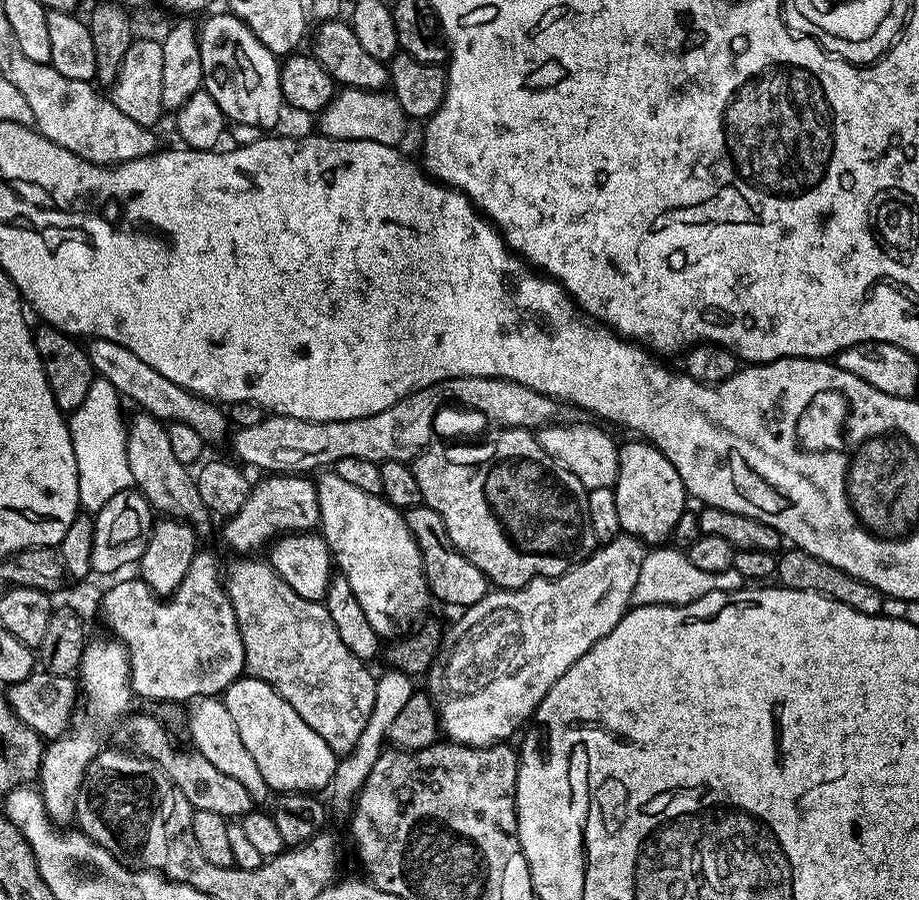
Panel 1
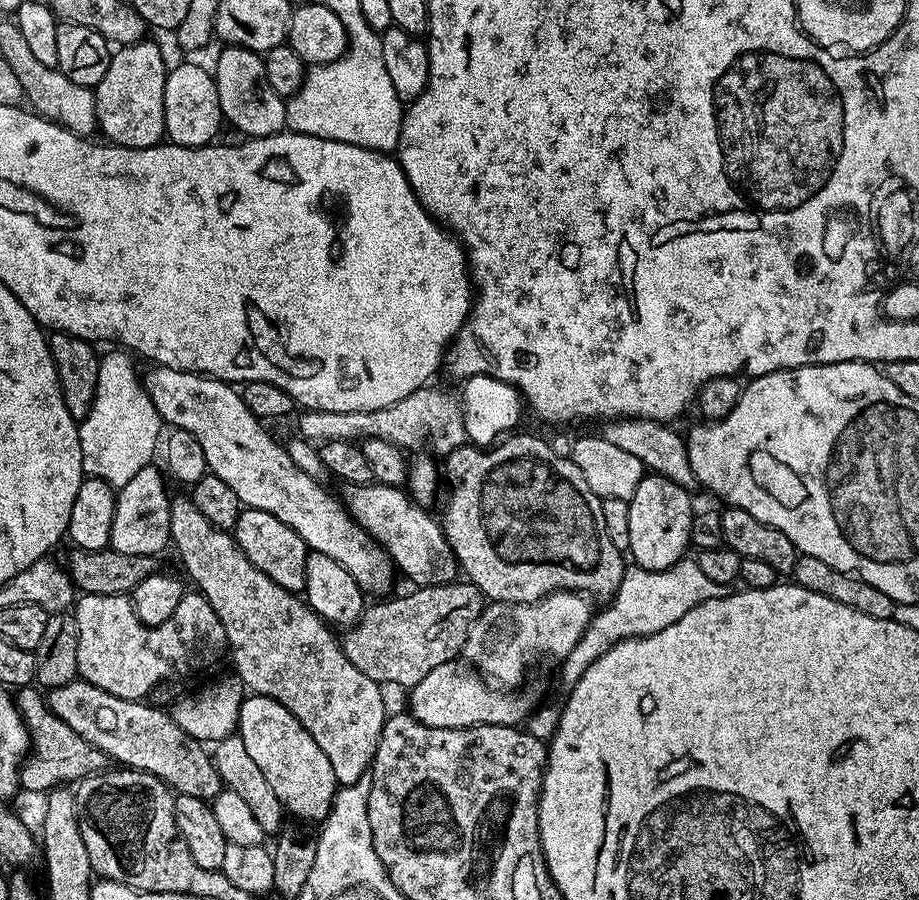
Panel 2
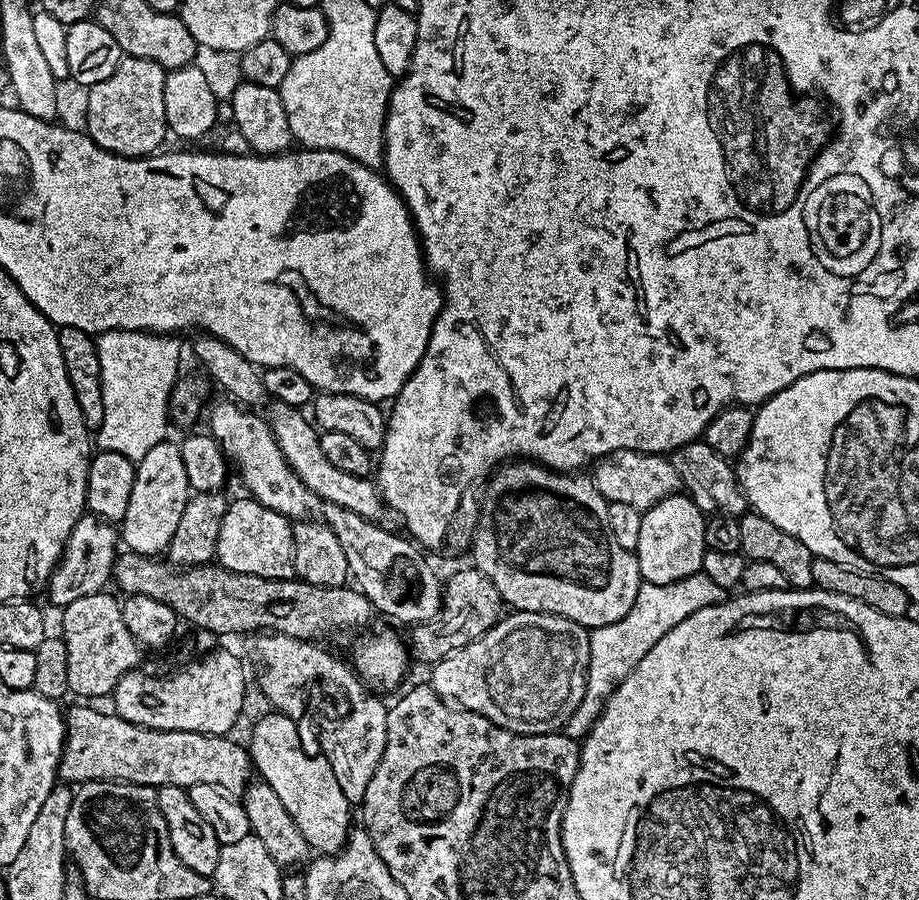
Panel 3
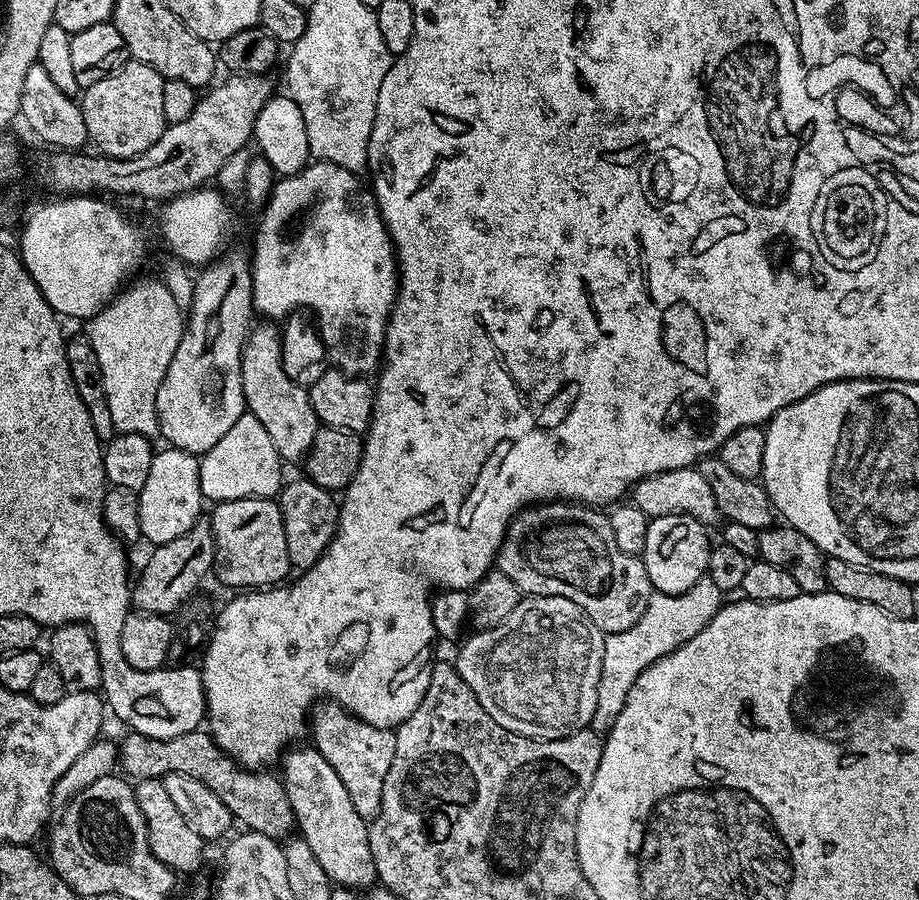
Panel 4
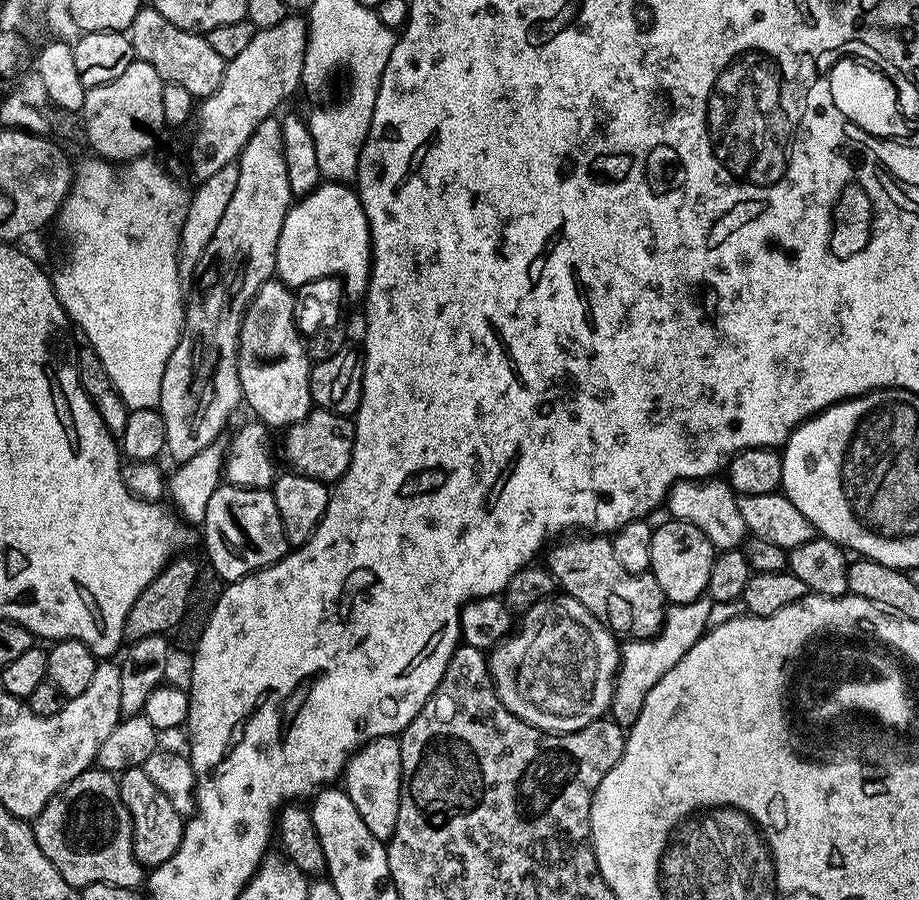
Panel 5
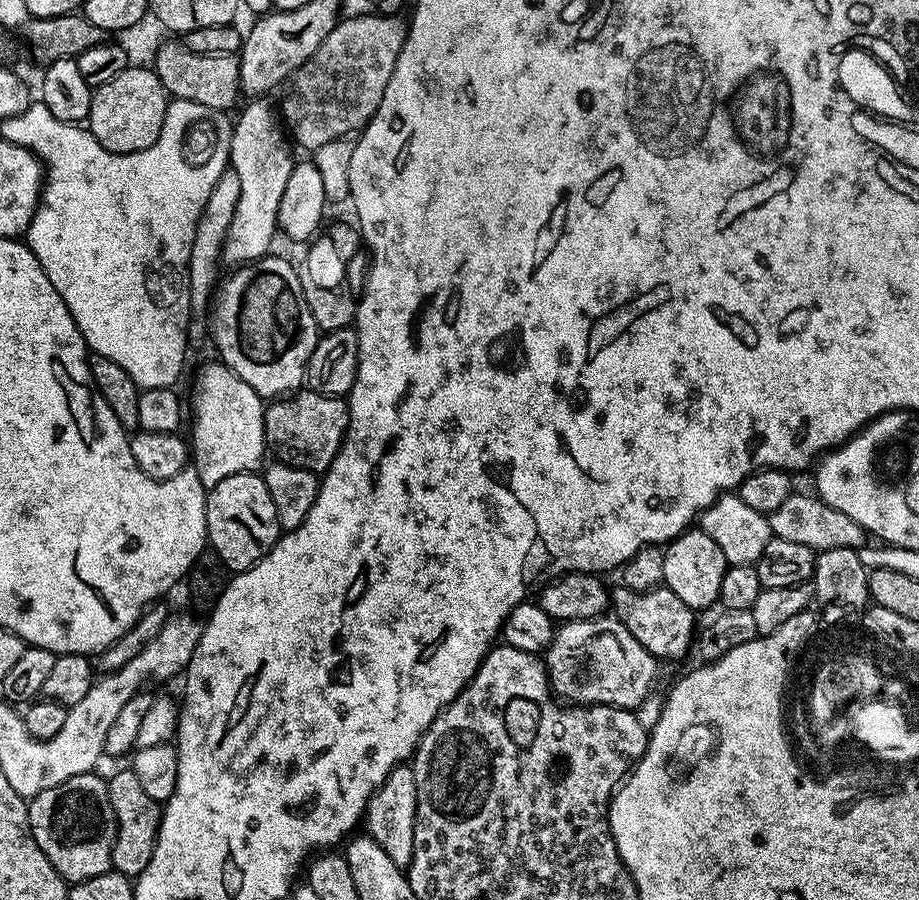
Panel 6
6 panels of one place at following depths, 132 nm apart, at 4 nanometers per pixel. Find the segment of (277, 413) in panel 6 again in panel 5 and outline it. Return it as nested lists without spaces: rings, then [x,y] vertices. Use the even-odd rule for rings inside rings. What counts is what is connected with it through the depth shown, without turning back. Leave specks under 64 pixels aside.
[[[313,407],[298,422],[294,422],[283,433],[284,456],[288,459],[287,467],[294,472],[301,472],[315,480],[335,482],[348,472],[354,454],[356,425],[349,417],[339,416],[330,410]]]

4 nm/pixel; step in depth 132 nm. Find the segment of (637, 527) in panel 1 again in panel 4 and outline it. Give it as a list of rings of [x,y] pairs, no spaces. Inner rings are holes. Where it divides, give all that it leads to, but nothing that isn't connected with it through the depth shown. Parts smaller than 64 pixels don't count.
[[[666,514],[649,519],[642,559],[655,591],[682,594],[706,575],[712,549],[708,532],[709,529],[705,525],[682,514]]]

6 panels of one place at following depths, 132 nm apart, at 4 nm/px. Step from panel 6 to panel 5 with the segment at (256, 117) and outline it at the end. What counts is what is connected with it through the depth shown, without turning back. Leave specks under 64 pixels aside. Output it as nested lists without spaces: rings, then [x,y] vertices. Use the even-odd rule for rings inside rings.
[[[273,115],[258,122],[258,130],[250,134],[250,140],[240,151],[238,187],[230,198],[230,206],[226,206],[226,214],[222,214],[222,222],[218,222],[218,230],[214,230],[214,238],[210,238],[210,246],[206,246],[206,254],[202,254],[202,262],[198,262],[192,274],[193,288],[192,292],[190,288],[187,293],[184,309],[184,332],[180,336],[178,346],[174,346],[174,354],[170,354],[170,362],[166,362],[166,374],[162,374],[162,394],[158,411],[162,414],[166,426],[164,447],[167,455],[172,455],[176,462],[194,458],[206,446],[219,441],[222,436],[220,431],[227,426],[232,411],[238,406],[241,407],[236,355],[240,345],[242,318],[257,290],[265,282],[273,279],[276,271],[276,247],[282,234],[282,222],[293,203],[290,178],[286,178],[282,126],[280,120]]]

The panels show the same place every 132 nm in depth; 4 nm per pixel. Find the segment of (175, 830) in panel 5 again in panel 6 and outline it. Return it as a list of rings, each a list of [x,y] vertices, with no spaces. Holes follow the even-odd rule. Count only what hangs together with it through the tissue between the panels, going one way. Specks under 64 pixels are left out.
[[[124,766],[121,772],[107,777],[110,806],[114,806],[116,819],[116,837],[112,851],[112,867],[117,872],[129,878],[135,878],[146,870],[150,862],[150,854],[154,854],[154,846],[160,829],[161,805],[150,794],[146,794],[138,782],[138,774],[132,772],[131,767]]]

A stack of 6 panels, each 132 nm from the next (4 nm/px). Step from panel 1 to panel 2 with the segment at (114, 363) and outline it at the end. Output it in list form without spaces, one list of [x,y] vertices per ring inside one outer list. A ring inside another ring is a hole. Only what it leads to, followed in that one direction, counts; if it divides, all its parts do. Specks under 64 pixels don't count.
[[[159,366],[149,369],[142,376],[144,388],[161,421],[173,429],[189,431],[198,440],[207,471],[222,478],[238,494],[244,508],[266,510],[278,522],[286,522],[308,549],[342,562],[365,593],[391,593],[388,591],[392,588],[394,565],[388,553],[341,507],[337,497],[335,500],[324,490],[321,481],[294,466],[287,447],[263,428],[262,420],[247,408],[241,393],[231,383],[198,372]]]

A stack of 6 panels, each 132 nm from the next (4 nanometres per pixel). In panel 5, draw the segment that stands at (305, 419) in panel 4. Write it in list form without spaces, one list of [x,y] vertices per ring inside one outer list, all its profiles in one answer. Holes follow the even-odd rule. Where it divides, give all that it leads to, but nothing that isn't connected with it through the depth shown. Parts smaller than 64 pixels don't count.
[[[276,278],[268,280],[257,290],[252,301],[248,303],[240,327],[240,345],[236,355],[240,394],[243,403],[252,407],[253,414],[251,415],[272,430],[275,428],[288,429],[294,422],[306,418],[306,414],[314,407],[310,394],[312,364],[305,337],[296,328],[295,300],[293,289],[288,285],[280,283]]]

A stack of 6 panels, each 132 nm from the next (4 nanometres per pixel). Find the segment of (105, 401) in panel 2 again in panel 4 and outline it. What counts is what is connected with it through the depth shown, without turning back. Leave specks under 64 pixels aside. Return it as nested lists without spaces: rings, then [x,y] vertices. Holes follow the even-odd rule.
[[[160,278],[134,284],[117,292],[101,312],[87,321],[86,334],[94,346],[94,354],[98,354],[98,366],[102,366],[102,386],[106,390],[106,402],[110,402],[110,418],[114,418],[117,433],[142,434],[152,438],[160,431],[156,409],[158,386],[162,386],[162,378],[166,378],[166,366],[170,366],[170,358],[174,358],[178,342],[182,342],[186,316]]]

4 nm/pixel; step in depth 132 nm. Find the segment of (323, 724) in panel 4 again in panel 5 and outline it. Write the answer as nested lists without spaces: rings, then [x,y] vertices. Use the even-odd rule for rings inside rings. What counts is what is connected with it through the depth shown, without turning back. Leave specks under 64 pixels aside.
[[[383,736],[372,740],[349,756],[342,773],[342,787],[350,802],[354,802],[358,814],[362,814],[362,822],[366,822],[374,838],[387,842],[394,834],[394,826],[398,826],[398,802],[403,781],[400,741],[396,736]]]

